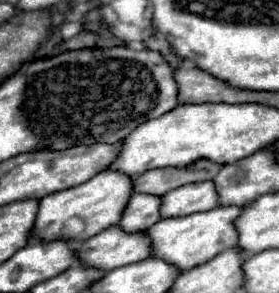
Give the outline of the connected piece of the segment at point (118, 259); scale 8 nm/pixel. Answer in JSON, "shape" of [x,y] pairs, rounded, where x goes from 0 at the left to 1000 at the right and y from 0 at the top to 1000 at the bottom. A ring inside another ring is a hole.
{"shape":[[[427,768],[348,795],[341,809],[276,836],[276,877],[290,898],[398,925],[462,898],[491,898],[541,877],[541,809],[520,788],[448,788]]]}

